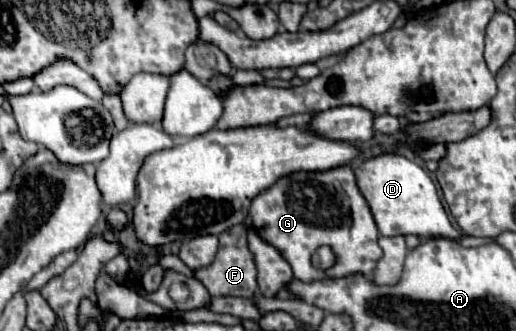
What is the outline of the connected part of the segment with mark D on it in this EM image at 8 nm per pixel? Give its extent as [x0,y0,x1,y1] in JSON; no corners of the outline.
[355,154,461,238]

